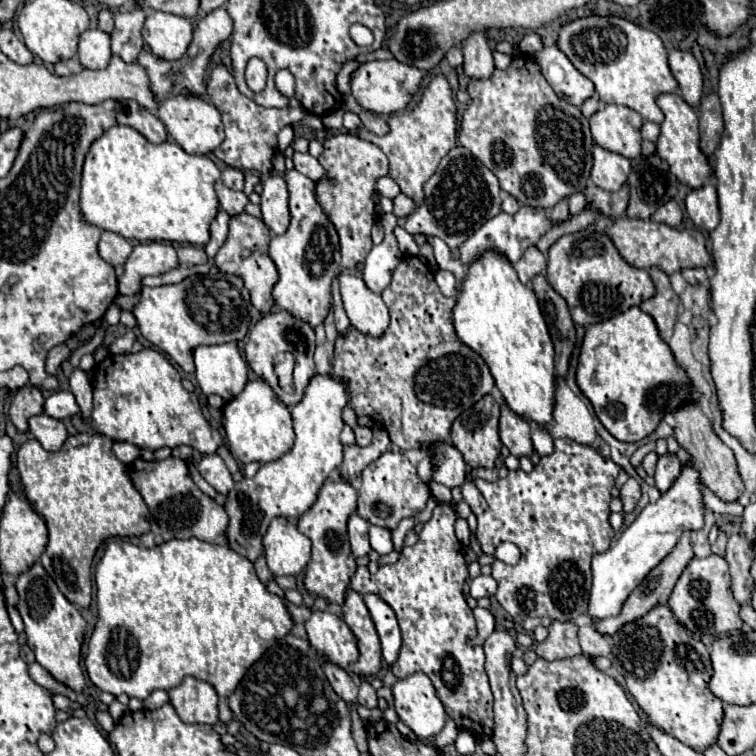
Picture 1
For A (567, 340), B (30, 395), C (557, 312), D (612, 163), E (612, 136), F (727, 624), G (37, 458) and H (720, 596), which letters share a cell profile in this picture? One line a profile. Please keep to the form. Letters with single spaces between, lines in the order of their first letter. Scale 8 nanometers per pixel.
A C
B
D
E
F H
G

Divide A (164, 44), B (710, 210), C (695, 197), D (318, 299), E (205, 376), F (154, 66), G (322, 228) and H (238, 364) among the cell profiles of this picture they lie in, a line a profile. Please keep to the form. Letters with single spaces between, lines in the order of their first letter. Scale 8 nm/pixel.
A
B C
D G
E H
F

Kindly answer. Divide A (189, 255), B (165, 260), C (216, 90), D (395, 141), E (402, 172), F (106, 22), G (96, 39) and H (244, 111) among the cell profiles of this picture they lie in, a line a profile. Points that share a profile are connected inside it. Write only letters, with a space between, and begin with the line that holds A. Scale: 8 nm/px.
A
B
C H
D E
F
G

